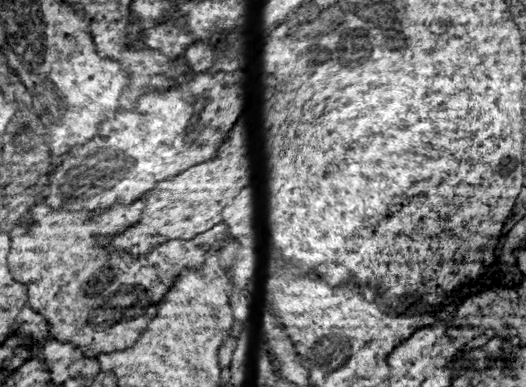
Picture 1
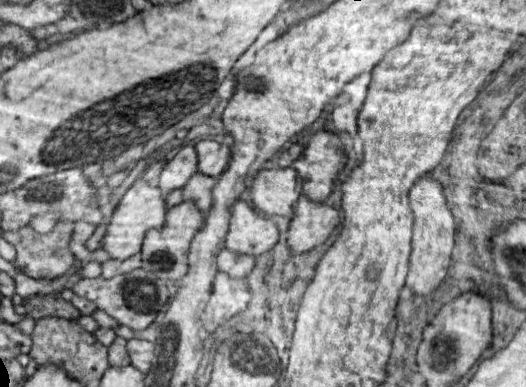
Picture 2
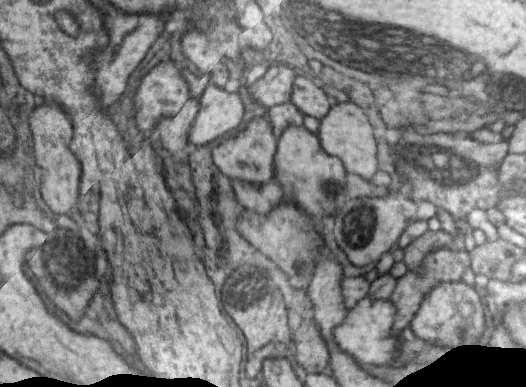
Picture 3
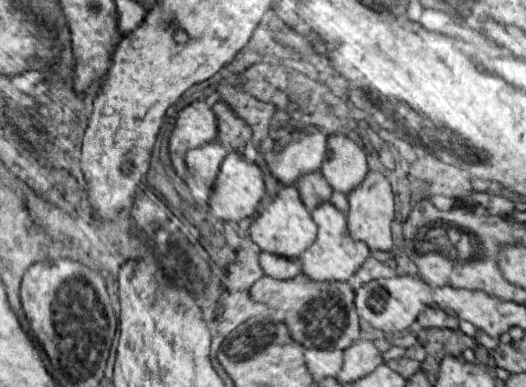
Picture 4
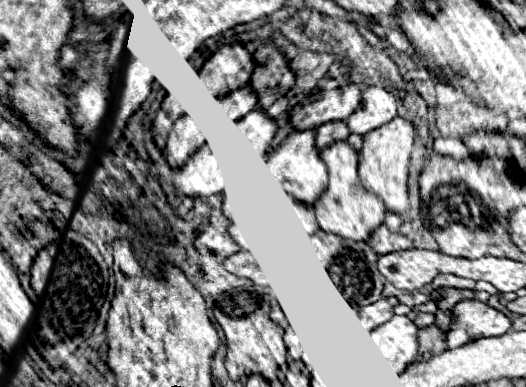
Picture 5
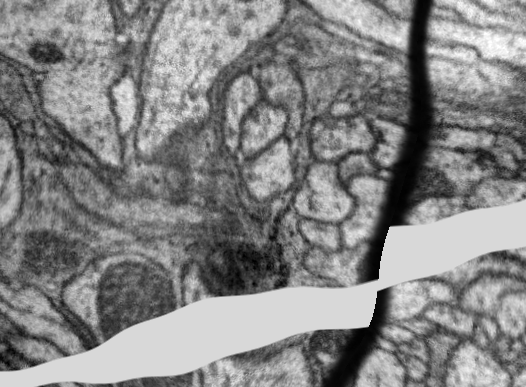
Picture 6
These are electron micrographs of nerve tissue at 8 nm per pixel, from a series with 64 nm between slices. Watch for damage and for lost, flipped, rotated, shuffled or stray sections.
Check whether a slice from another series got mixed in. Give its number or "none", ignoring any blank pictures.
1

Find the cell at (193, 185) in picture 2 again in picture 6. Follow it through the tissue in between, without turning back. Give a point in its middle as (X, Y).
(361, 163)

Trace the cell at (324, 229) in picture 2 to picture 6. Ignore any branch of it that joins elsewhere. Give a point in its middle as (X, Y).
(262, 129)

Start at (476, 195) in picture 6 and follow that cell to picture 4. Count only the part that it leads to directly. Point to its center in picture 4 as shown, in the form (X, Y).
(522, 267)

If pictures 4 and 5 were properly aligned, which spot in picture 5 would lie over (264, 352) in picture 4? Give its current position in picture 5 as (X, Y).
(252, 319)

